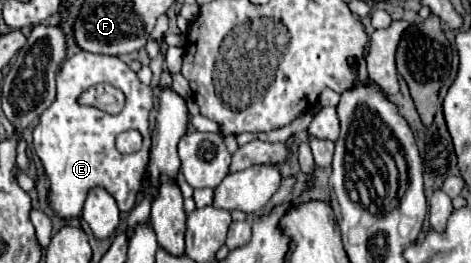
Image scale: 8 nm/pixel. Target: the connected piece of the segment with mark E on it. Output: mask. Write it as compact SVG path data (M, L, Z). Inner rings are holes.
M77 52L73 58L67 58L61 64L57 72L57 100L41 114L39 124L33 130L33 146L49 178L47 202L57 218L77 218L83 210L87 192L93 188L105 188L115 198L121 212L129 212L135 206L149 160L151 108L153 88L149 84L143 84L121 58ZM99 82L107 82L127 96L125 106L117 116L77 104L79 94ZM131 128L141 132L143 148L135 154L119 154L119 150L115 148L115 138Z

